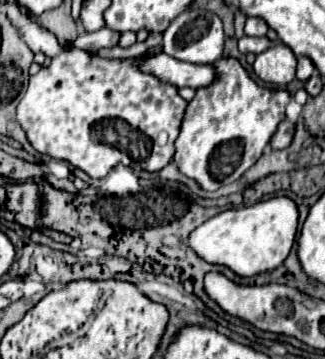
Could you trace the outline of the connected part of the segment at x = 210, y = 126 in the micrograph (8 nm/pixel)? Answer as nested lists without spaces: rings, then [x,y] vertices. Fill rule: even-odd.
[[[233,56],[221,58],[213,68],[215,82],[195,90],[193,100],[187,104],[173,156],[175,166],[197,180],[203,190],[217,190],[239,180],[261,158],[293,98],[287,90],[259,86]]]

